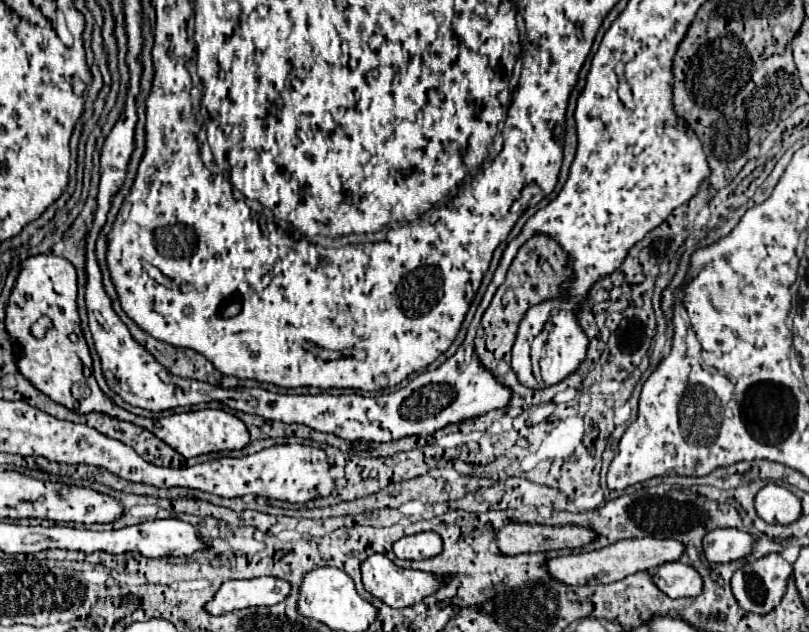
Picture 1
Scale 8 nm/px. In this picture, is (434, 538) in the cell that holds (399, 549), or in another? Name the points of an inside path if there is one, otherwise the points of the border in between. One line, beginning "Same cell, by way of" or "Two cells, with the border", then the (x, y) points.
Same cell, by way of (400, 548)

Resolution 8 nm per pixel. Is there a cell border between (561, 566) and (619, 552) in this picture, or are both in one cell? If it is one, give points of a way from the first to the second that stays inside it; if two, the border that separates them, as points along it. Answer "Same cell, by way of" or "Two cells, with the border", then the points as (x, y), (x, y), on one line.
Same cell, by way of (590, 564)

